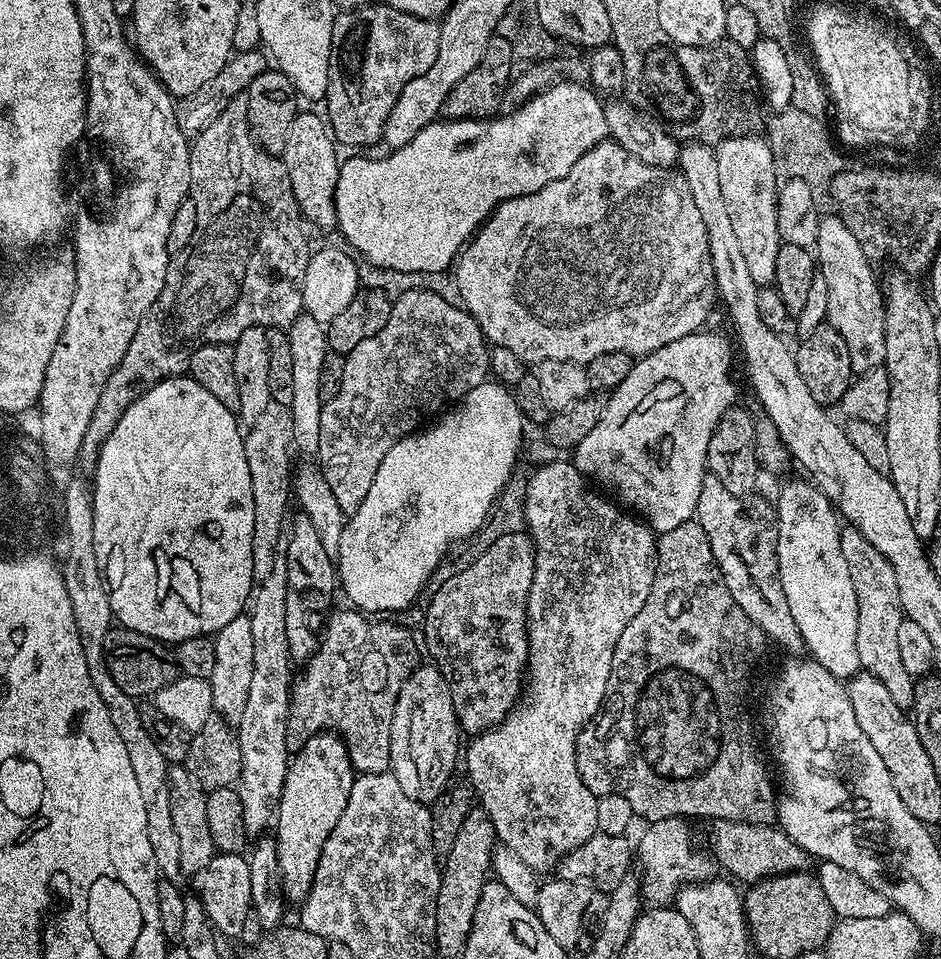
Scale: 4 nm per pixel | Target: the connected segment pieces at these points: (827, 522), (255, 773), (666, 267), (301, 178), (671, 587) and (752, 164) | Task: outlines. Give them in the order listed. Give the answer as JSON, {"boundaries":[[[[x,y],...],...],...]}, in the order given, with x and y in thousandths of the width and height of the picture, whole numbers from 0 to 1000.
{"boundaries":[[[[858,499],[854,501],[840,502],[838,505],[830,511],[829,518],[824,518],[823,521],[825,552],[827,553],[825,577],[827,578],[827,599],[831,607],[831,619],[835,619],[835,628],[840,632],[840,644],[844,644],[844,653],[848,653],[850,663],[854,666],[858,683],[874,694],[878,694],[878,699],[882,699],[882,703],[888,706],[889,709],[900,711],[915,700],[915,696],[914,687],[912,686],[912,624],[908,624],[908,607],[903,607],[903,590],[899,590],[899,582],[895,578],[895,565],[893,564],[895,542],[887,530],[885,530],[883,522],[871,513],[870,509]]],[[[295,582],[291,594],[287,594],[287,603],[275,606],[266,626],[262,641],[270,665],[270,703],[266,706],[266,724],[261,724],[257,749],[249,759],[257,782],[257,803],[250,824],[257,834],[260,865],[268,874],[275,874],[286,867],[308,796],[306,746],[310,735],[312,689],[308,669],[304,669],[305,623],[304,586]]],[[[643,144],[638,150],[623,156],[614,169],[610,169],[610,177],[606,177],[601,186],[593,186],[593,190],[584,190],[584,194],[576,194],[576,198],[567,202],[531,210],[523,224],[493,255],[482,275],[484,303],[490,309],[488,312],[492,320],[508,336],[520,360],[538,361],[538,365],[550,369],[550,373],[561,382],[573,382],[582,375],[622,382],[633,370],[640,369],[664,367],[673,373],[690,371],[695,365],[721,352],[729,352],[735,346],[745,345],[751,339],[748,337],[757,325],[757,316],[763,313],[752,241],[746,231],[746,223],[742,223],[742,215],[738,215],[738,206],[731,201],[730,195],[719,185],[718,189],[714,181],[709,175],[682,170],[654,146]]],[[[316,116],[312,131],[308,131],[308,144],[304,144],[304,156],[300,161],[304,181],[308,181],[308,194],[319,216],[319,223],[328,235],[336,238],[357,238],[357,195],[361,180],[362,164],[357,164],[358,147],[355,145],[343,120]]],[[[739,541],[725,544],[725,548],[716,548],[716,553],[708,553],[700,556],[697,564],[697,578],[695,581],[697,589],[697,602],[693,608],[691,619],[687,624],[687,628],[682,632],[682,636],[678,636],[678,640],[674,640],[674,644],[670,644],[670,653],[665,653],[665,657],[661,657],[661,665],[657,665],[655,677],[652,678],[652,686],[650,687],[650,706],[646,708],[646,725],[644,727],[644,740],[639,741],[632,748],[631,754],[628,757],[622,757],[616,760],[612,770],[612,794],[614,795],[614,807],[618,811],[618,815],[623,815],[623,824],[627,824],[634,830],[647,830],[654,826],[659,827],[665,832],[665,836],[670,836],[673,848],[677,852],[680,851],[684,857],[692,857],[695,855],[707,855],[708,853],[716,853],[722,851],[724,853],[736,853],[735,851],[753,851],[753,856],[760,857],[763,855],[783,855],[784,857],[793,857],[794,859],[818,859],[826,854],[825,835],[827,833],[826,827],[823,825],[823,813],[816,810],[816,801],[812,798],[812,792],[808,789],[808,784],[803,781],[803,767],[799,764],[799,747],[795,743],[795,712],[799,709],[799,700],[803,697],[803,691],[812,684],[812,679],[818,676],[818,668],[812,662],[801,649],[797,649],[797,644],[793,644],[793,636],[789,636],[789,632],[784,632],[780,628],[780,624],[776,619],[776,615],[772,615],[769,604],[765,597],[763,586],[759,582],[759,574],[755,574],[755,561],[750,561],[750,553],[746,553],[746,548],[740,545]]],[[[808,140],[776,142],[760,151],[759,157],[763,169],[763,191],[767,194],[767,208],[776,222],[776,233],[780,245],[784,247],[793,278],[803,296],[816,298],[825,291],[823,276],[827,274],[827,261],[831,251],[827,244],[825,222],[826,164],[819,149],[812,142],[811,144]]]]}

